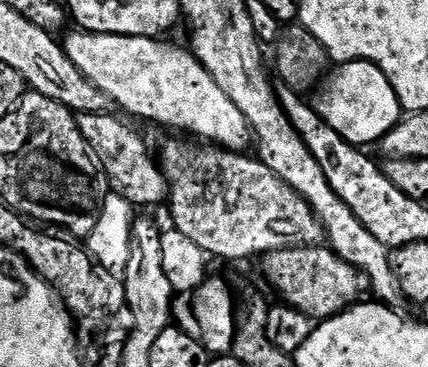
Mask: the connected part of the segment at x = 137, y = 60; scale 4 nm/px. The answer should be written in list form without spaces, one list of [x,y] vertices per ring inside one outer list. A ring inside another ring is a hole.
[[[74,30],[66,40],[63,47],[67,58],[90,80],[107,98],[111,98],[114,105],[122,113],[130,112],[133,116],[142,116],[145,120],[154,120],[157,124],[166,124],[169,128],[182,128],[185,132],[194,132],[203,136],[204,141],[212,142],[231,152],[244,153],[255,137],[247,118],[243,118],[243,110],[215,86],[215,78],[207,74],[204,66],[198,62],[188,47],[180,48],[177,44],[164,44],[164,39],[143,36],[115,36],[111,33],[93,33]]]

